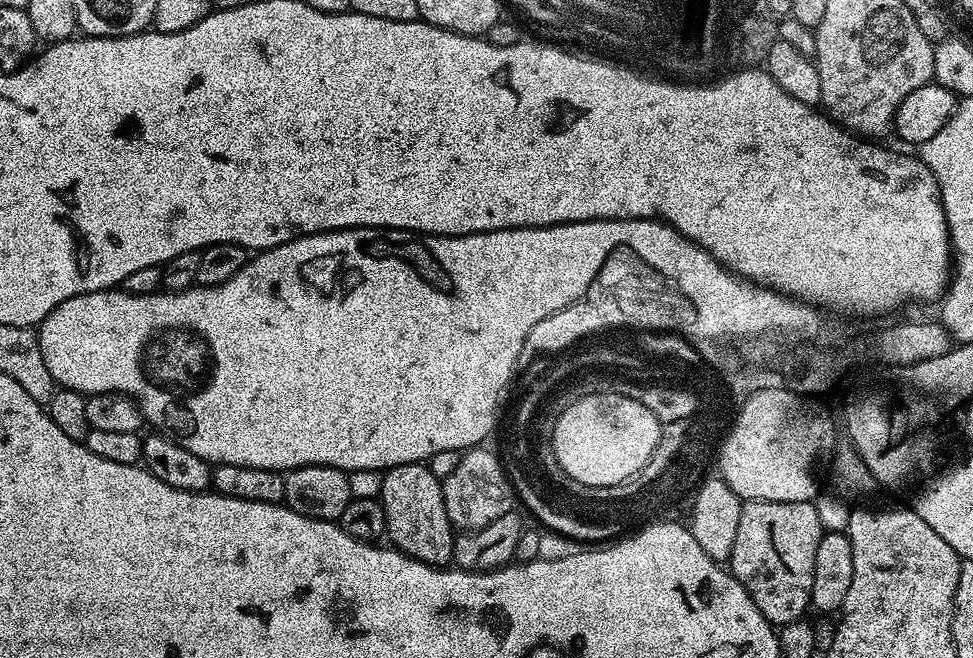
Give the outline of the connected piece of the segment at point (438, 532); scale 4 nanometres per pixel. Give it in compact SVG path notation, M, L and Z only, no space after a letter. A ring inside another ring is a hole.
M427 463L403 464L387 469L383 473L384 481L379 494L379 501L384 505L384 526L386 536L389 536L391 547L406 556L413 556L424 564L444 566L452 560L452 542L454 529L446 514L446 502L444 501L444 485L429 470Z

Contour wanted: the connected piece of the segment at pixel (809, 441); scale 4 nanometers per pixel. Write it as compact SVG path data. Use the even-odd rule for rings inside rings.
M795 391L760 392L748 400L748 408L740 412L740 424L734 425L732 437L724 448L724 484L734 490L741 502L765 500L766 502L812 502L821 491L820 476L816 471L820 463L833 455L837 447L836 428L832 416L824 408L811 408L799 400Z

